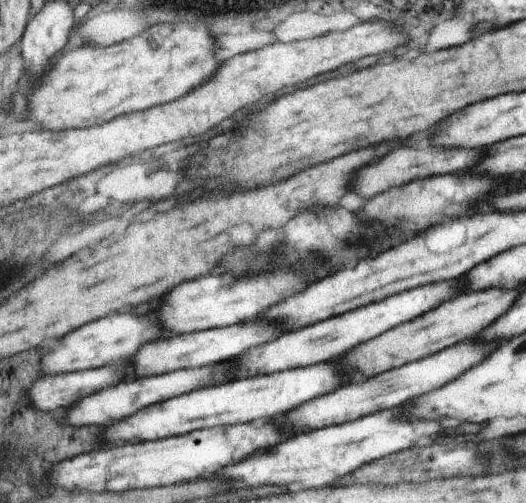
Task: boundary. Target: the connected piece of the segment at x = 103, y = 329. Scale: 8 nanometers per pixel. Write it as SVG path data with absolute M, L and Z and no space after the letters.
M116 312L112 316L106 316L104 320L96 320L92 324L86 324L84 328L78 328L76 332L70 332L56 346L44 348L40 366L44 374L60 374L118 364L120 360L128 360L132 354L136 354L144 344L154 342L158 338L162 338L162 330L158 324L154 324L154 316Z

